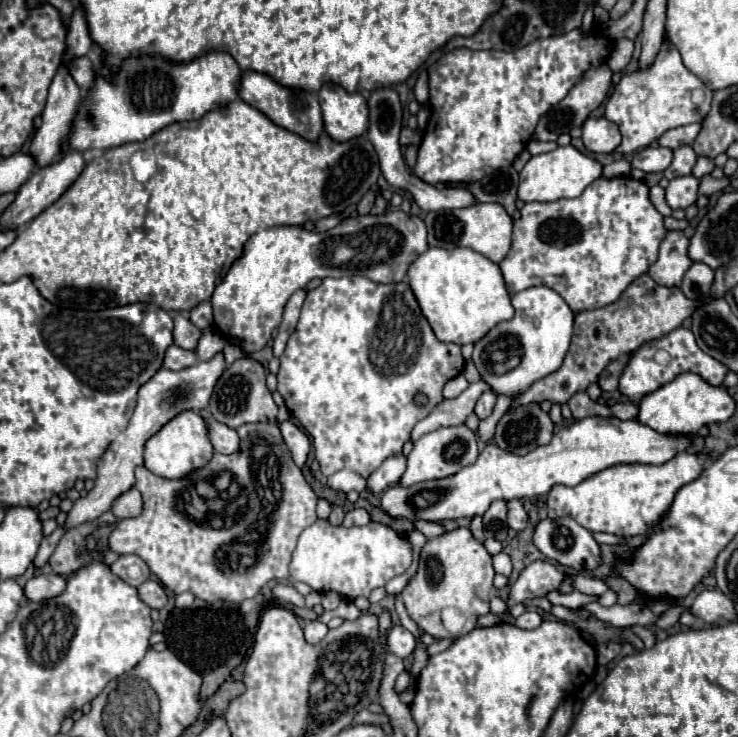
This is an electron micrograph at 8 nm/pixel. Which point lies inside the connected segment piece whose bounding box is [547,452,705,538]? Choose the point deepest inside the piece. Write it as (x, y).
(625, 500)

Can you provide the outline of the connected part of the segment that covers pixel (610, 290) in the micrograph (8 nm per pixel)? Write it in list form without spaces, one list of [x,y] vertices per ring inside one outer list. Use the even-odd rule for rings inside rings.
[[[629,176],[611,180],[597,178],[577,198],[525,204],[521,208],[521,218],[513,224],[513,246],[503,262],[499,262],[499,268],[503,272],[509,294],[543,284],[563,296],[569,308],[579,314],[613,304],[635,278],[649,270],[649,264],[657,258],[657,250],[663,238],[663,216],[649,202],[649,188],[643,180],[633,180]],[[565,236],[571,236],[571,242],[563,244]]]

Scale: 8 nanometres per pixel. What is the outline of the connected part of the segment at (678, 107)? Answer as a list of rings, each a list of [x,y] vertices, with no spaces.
[[[663,40],[655,62],[645,70],[637,68],[625,72],[605,102],[605,118],[615,122],[623,136],[623,142],[613,150],[613,154],[633,154],[655,144],[659,136],[671,128],[701,122],[709,106],[711,90],[683,66],[679,52]]]

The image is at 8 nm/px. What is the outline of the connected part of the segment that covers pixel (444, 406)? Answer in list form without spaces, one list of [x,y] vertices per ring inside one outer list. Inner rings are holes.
[[[475,382],[475,384],[469,384],[469,388],[461,396],[457,396],[455,400],[443,400],[427,418],[423,418],[415,424],[415,428],[411,432],[411,442],[417,442],[423,434],[433,432],[443,426],[465,424],[469,414],[473,414],[475,402],[487,390],[489,390],[489,386],[485,382]]]

